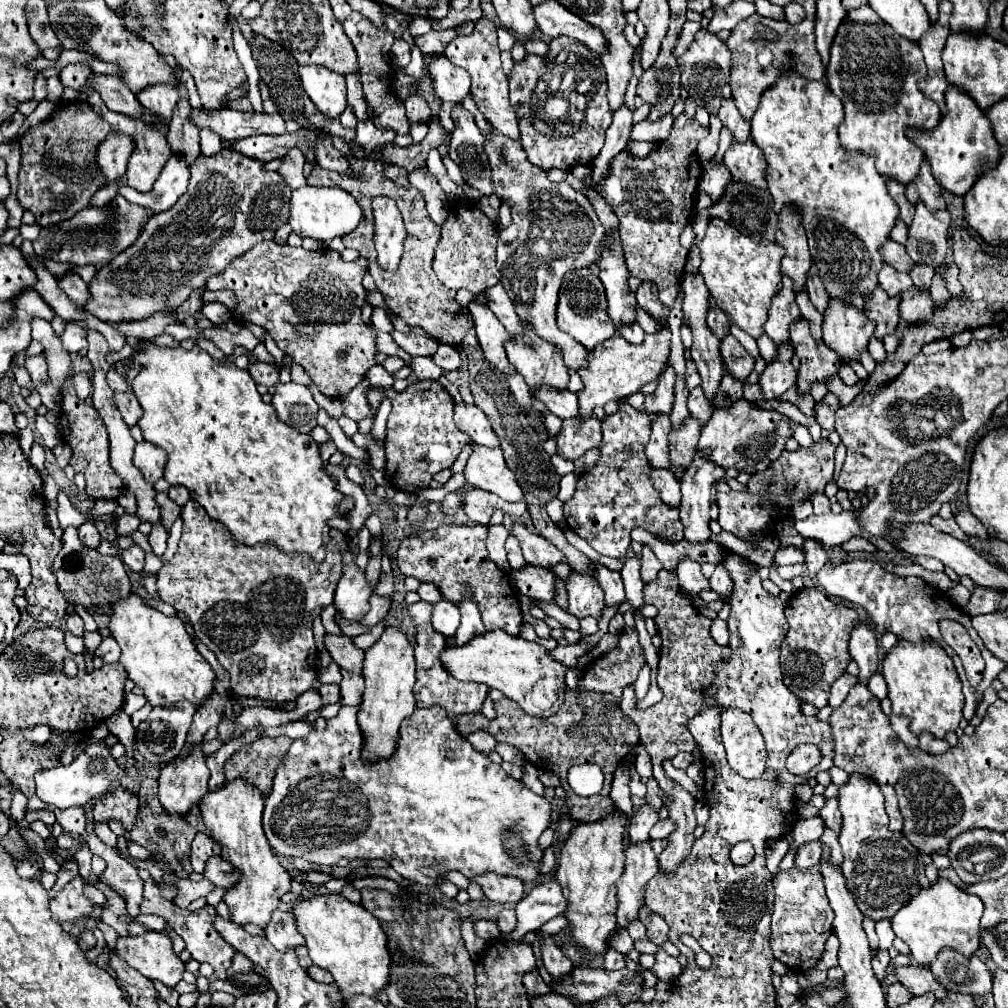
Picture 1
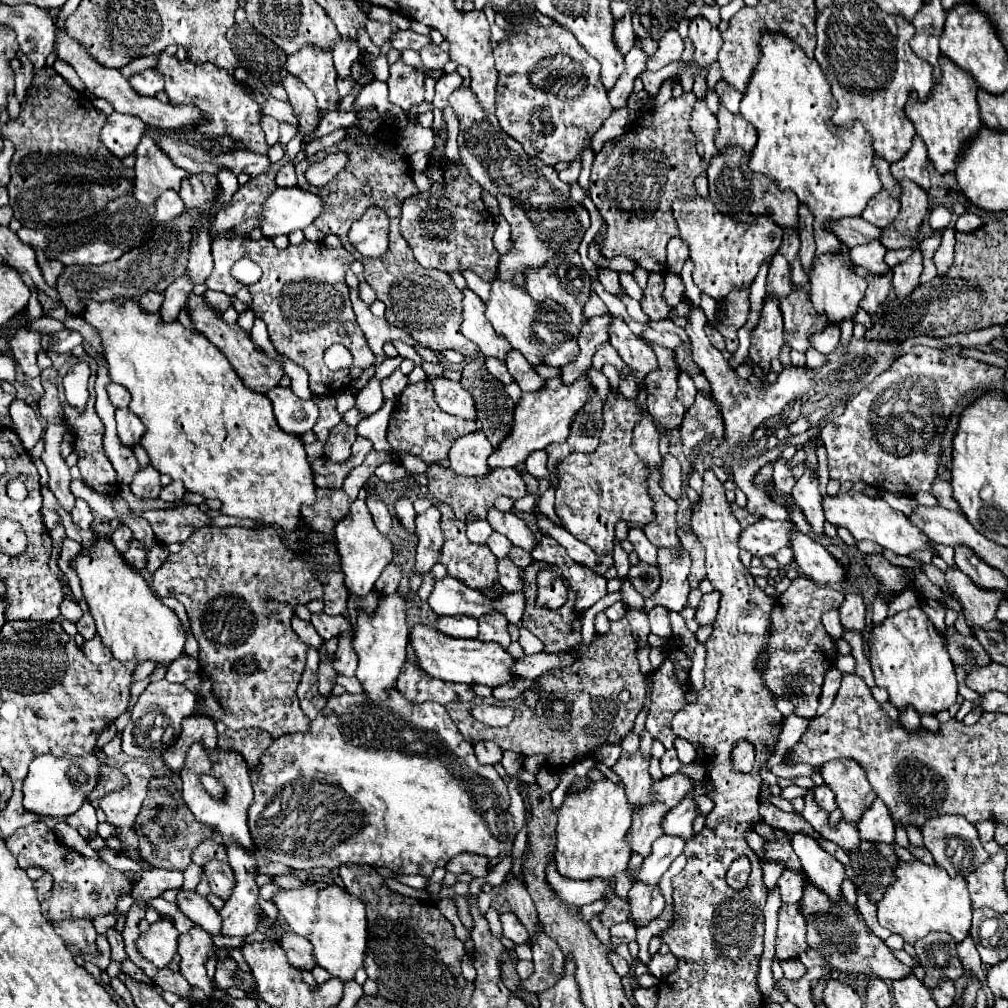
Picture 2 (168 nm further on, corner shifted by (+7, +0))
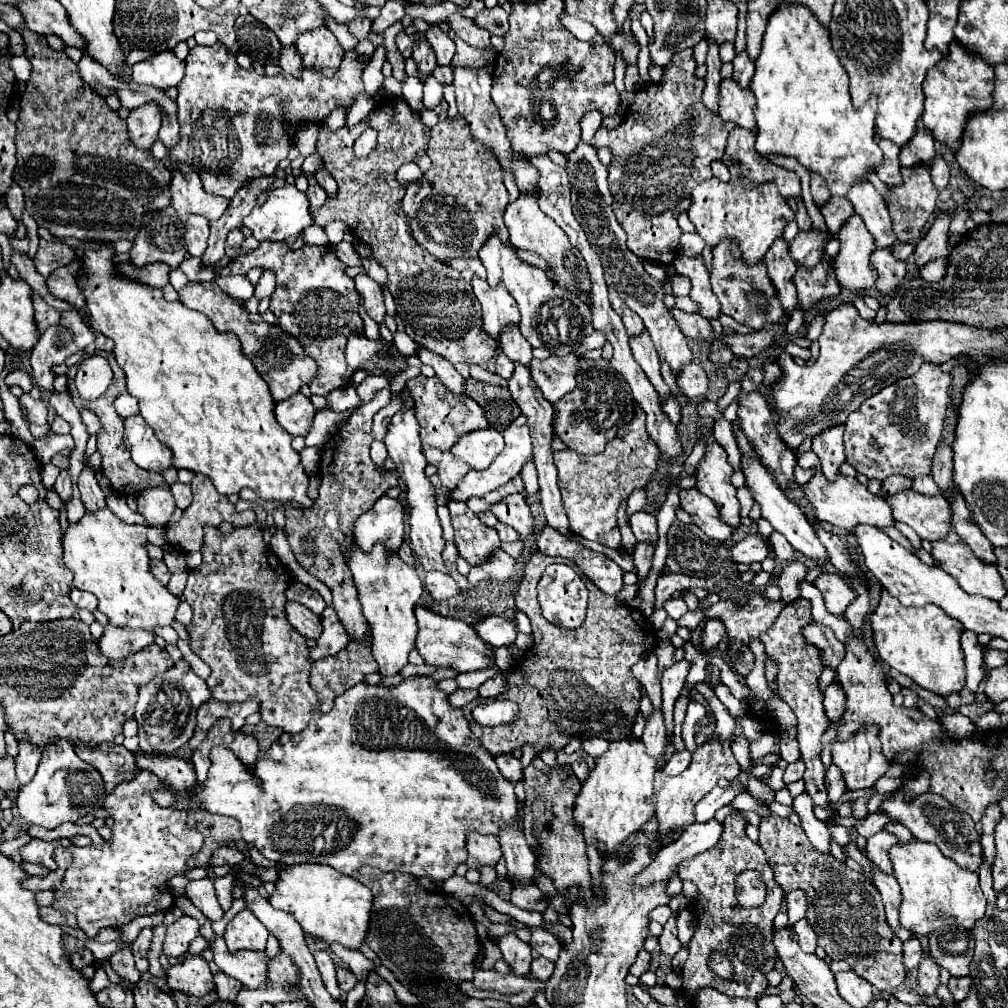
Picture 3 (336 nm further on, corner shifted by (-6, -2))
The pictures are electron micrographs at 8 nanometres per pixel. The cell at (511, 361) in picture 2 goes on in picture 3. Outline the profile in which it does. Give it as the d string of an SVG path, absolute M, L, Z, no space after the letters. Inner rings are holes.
M511 323L503 329L503 333L499 335L499 345L503 349L503 353L511 359L511 361L519 361L529 365L533 355L531 355L531 345L521 337L519 325Z

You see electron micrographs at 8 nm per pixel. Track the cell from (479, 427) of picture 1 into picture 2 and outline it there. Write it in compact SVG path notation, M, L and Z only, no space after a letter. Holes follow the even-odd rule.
M444 377L430 379L430 383L434 385L436 403L440 405L442 411L446 411L450 415L456 415L456 417L464 417L468 421L476 421L474 399L466 393L466 389L460 383L448 381Z

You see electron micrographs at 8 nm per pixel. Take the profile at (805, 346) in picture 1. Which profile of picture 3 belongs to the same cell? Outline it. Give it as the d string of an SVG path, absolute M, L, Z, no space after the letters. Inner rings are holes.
M823 257L811 269L807 269L807 267L797 269L793 281L795 281L797 293L799 293L799 303L801 303L803 311L809 311L809 307L825 295L825 283L833 275L831 263L833 261L829 257Z

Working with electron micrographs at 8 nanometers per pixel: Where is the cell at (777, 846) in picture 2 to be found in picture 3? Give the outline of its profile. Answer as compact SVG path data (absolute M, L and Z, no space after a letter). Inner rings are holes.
M763 817L759 825L759 845L775 873L775 881L785 893L795 889L807 895L807 923L817 933L817 945L827 951L833 961L847 961L857 975L873 987L887 991L905 981L903 943L885 921L881 893L859 871L849 869L831 853L817 851L803 833L801 825L793 825L783 817Z

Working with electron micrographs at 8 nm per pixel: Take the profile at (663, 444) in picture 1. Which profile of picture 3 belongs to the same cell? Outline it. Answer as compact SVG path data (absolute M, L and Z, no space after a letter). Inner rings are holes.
M697 489L681 491L679 497L681 497L681 507L691 515L693 523L703 529L703 533L707 533L709 537L719 539L723 543L733 539L735 529L721 519L717 505L709 497L701 495Z

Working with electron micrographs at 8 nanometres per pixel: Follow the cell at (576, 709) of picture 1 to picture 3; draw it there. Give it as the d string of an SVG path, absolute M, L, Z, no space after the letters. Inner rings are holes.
M533 553L525 567L525 579L515 595L515 607L531 619L535 645L507 671L507 691L499 693L495 699L509 699L517 703L517 719L497 727L483 727L471 715L473 705L467 703L463 707L471 731L493 757L513 753L513 749L521 749L525 743L533 743L537 753L545 747L553 747L557 751L565 747L571 737L583 735L583 731L585 739L623 739L631 735L635 715L639 711L641 691L639 681L631 675L631 667L645 651L655 647L653 625L637 609L621 605L615 597L601 593L589 579L589 607L583 625L579 629L559 629L557 625L551 625L545 617L541 617L537 601L537 583L545 567L551 563L577 567L562 557L549 559L543 553Z

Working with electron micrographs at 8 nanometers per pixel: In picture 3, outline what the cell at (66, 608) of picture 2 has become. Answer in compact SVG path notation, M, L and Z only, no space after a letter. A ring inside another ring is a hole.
M71 589L71 601L77 605L77 607L83 607L83 609L89 609L89 611L95 611L97 609L97 601L91 593L85 593L81 589Z

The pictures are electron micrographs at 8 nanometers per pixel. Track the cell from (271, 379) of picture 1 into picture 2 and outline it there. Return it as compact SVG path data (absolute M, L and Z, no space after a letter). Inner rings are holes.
M190 295L188 307L192 309L192 323L194 323L194 327L196 327L198 331L202 331L204 337L208 337L214 345L220 347L220 351L228 357L228 361L232 363L232 367L236 369L236 373L240 375L240 379L244 381L246 387L254 389L256 393L266 393L266 391L270 391L272 387L278 385L280 377L284 375L282 365L270 361L258 347L254 347L254 345L252 345L252 339L250 339L236 323L234 323L234 325L226 325L226 323L220 319L220 315L218 315L216 311L212 311L212 309L204 303L204 297L202 297L202 295L200 295L200 297L198 297L198 295Z

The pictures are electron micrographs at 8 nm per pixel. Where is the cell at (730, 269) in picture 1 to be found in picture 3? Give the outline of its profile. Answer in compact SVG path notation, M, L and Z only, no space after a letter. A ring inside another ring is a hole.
M711 177L693 189L691 201L693 203L687 213L697 233L705 239L705 243L713 247L723 237L737 239L745 261L751 265L765 255L765 251L773 245L773 241L783 233L785 225L795 215L789 209L787 201L779 195L777 185L773 181L763 185L753 185L751 189L745 191L743 187L721 183L717 177Z

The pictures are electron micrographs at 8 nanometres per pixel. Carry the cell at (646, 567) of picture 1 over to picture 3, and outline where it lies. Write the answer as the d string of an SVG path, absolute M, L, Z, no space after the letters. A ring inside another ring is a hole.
M637 511L629 517L629 521L637 541L657 541L657 521L649 513Z

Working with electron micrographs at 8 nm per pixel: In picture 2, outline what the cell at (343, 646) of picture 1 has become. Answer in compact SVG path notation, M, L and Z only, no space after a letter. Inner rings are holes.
M294 617L294 619L292 619L292 627L294 627L294 631L298 633L298 637L300 637L308 647L314 647L314 649L320 649L320 647L322 647L324 639L316 633L316 629L312 627L312 623L302 621L300 617Z

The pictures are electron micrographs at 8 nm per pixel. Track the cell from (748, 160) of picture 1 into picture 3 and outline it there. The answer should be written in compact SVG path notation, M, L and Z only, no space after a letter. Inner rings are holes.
M733 77L719 83L719 117L733 121L735 125L755 131L755 99L751 89L741 89Z

